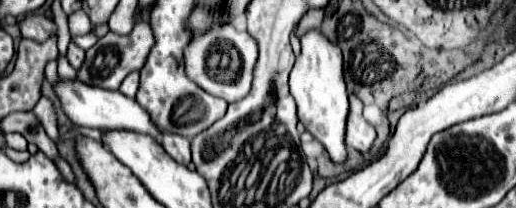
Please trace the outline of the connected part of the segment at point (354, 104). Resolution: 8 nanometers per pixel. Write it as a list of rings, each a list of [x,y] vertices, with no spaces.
[[[349,95],[351,101],[351,109],[349,109],[349,117],[347,117],[347,133],[345,133],[345,143],[347,147],[357,149],[359,153],[367,153],[377,137],[375,129],[363,119],[363,105],[357,97]]]

